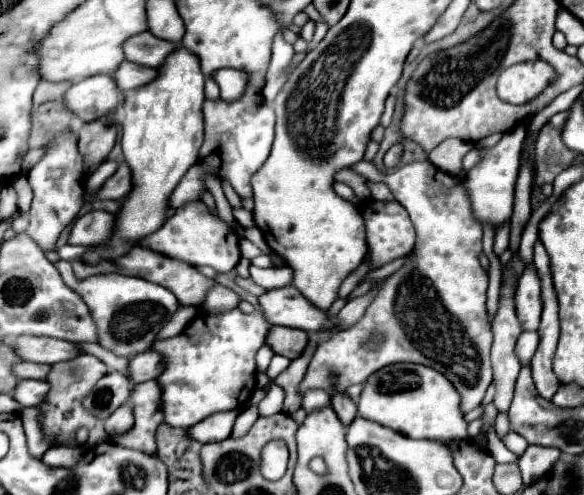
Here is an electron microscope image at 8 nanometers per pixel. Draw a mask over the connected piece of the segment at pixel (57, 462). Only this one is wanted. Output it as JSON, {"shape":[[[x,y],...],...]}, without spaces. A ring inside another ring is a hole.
{"shape":[[[50,447],[42,461],[50,467],[62,467],[62,469],[72,469],[82,457],[82,449],[80,447],[74,447],[74,449],[66,449],[66,447]]]}

